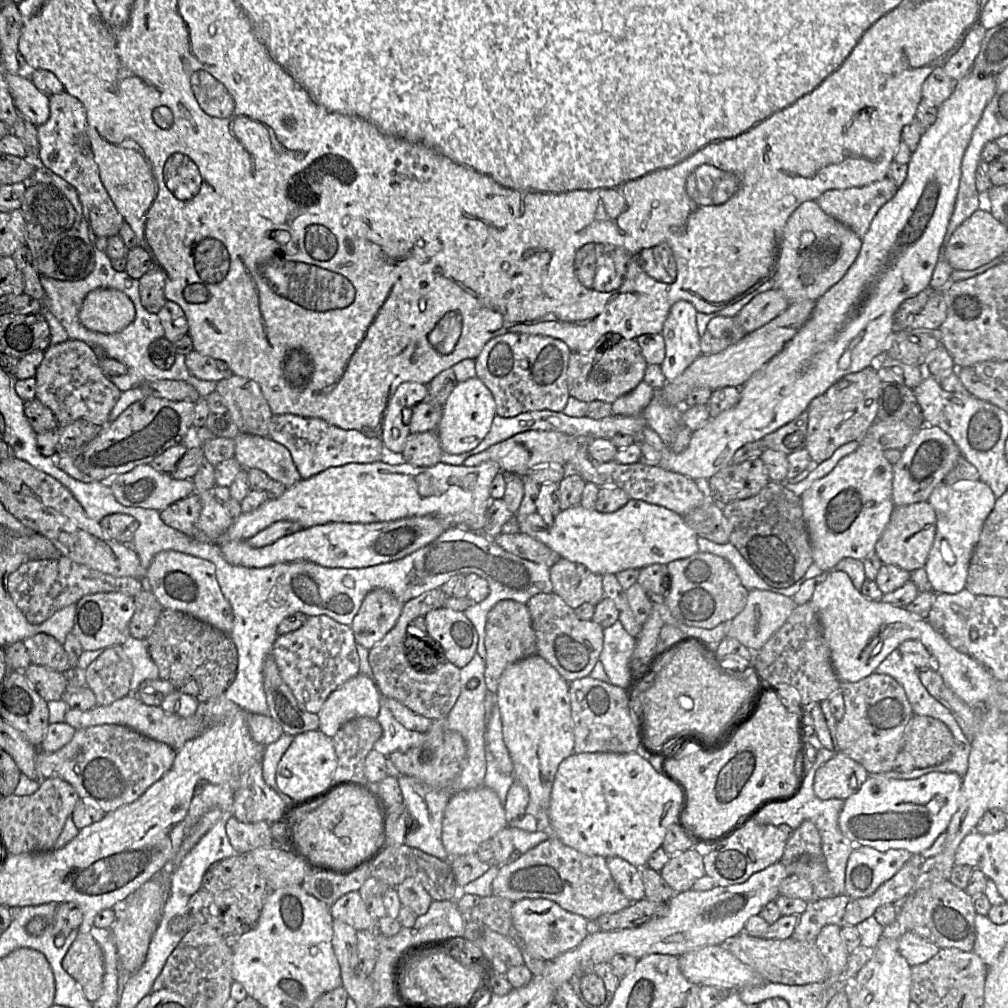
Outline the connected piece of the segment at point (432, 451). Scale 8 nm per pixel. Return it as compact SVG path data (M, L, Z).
M436 431L414 433L406 439L401 458L415 466L433 467L440 463L443 452Z

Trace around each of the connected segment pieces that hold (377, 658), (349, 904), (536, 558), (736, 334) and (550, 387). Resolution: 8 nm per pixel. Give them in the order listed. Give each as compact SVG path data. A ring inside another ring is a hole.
M435 588L404 603L394 627L369 652L373 681L382 697L395 699L415 713L431 720L446 718L457 701L461 692L460 669L450 662L445 662L433 672L417 672L406 658L404 640L412 620L424 617L431 610L443 608L447 598L441 588Z
M358 891L341 896L329 910L334 920L343 921L356 931L374 929L377 925L377 920L368 912Z
M503 532L493 539L507 552L548 567L561 559L556 551L525 533Z
M716 317L707 325L700 337L701 354L719 353L740 341L746 333L734 317Z
M506 333L492 338L475 359L476 377L491 391L496 415L514 417L529 411L562 412L569 393L568 361L572 351L561 340L549 336Z

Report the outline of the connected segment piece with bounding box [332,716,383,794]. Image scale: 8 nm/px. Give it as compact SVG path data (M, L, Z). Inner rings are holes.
M366 716L346 722L334 735L333 744L337 755L334 781L351 781L377 794L378 784L367 782L365 759L382 735L382 727L376 718Z

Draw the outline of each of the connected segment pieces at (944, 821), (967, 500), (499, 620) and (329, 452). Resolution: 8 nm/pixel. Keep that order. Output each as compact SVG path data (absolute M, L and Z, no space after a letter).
M930 772L906 780L869 774L858 792L845 800L838 819L839 828L855 847L869 846L879 852L903 849L911 854L919 854L929 848L936 838L946 831L960 805L962 782L963 777L955 772Z
M981 480L959 481L953 485L942 482L932 491L928 502L936 514L936 532L924 568L935 593L955 594L965 588L974 548L995 501L993 491Z
M511 599L497 602L488 612L485 627L485 683L489 692L496 694L500 677L507 666L537 652L536 635L526 604Z
M272 415L268 437L288 449L302 479L311 478L330 467L373 463L381 461L385 456L382 438L369 438L357 430L345 430L314 417Z

